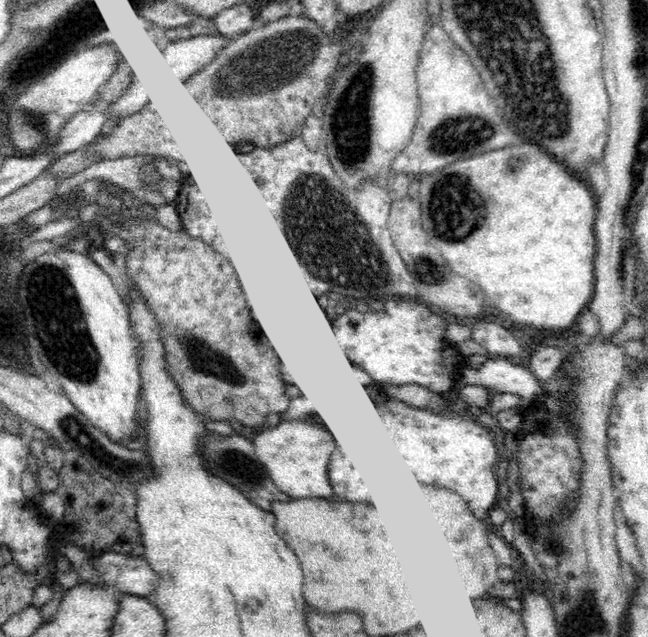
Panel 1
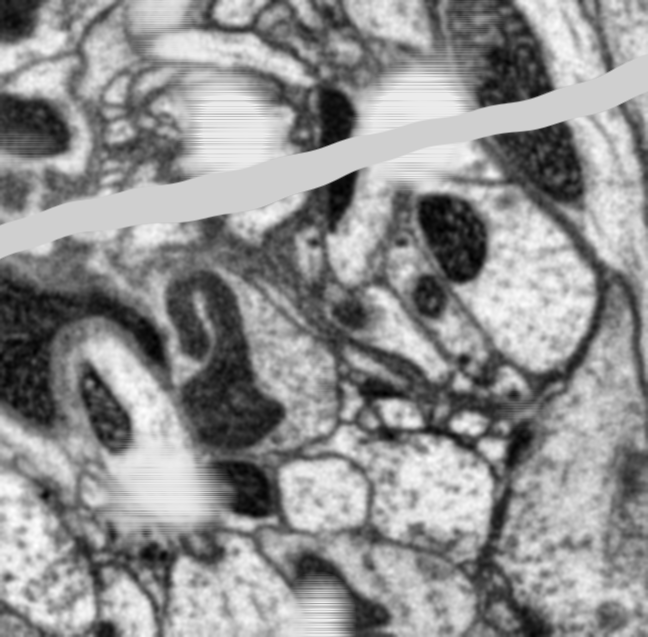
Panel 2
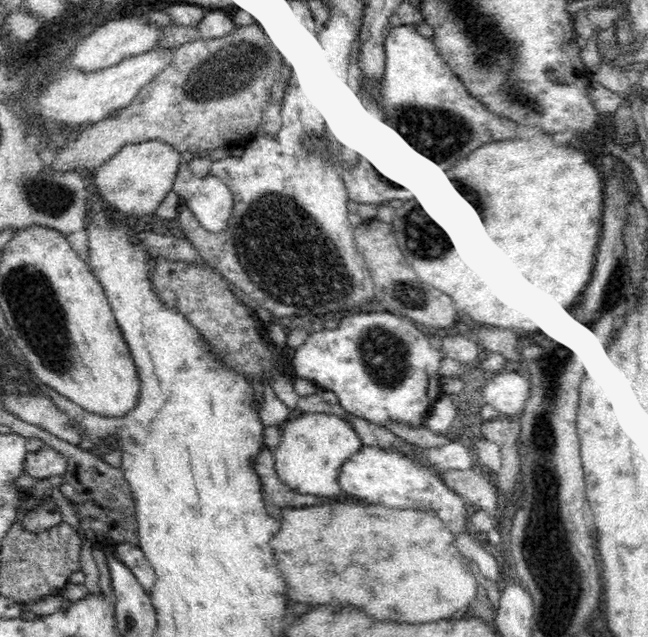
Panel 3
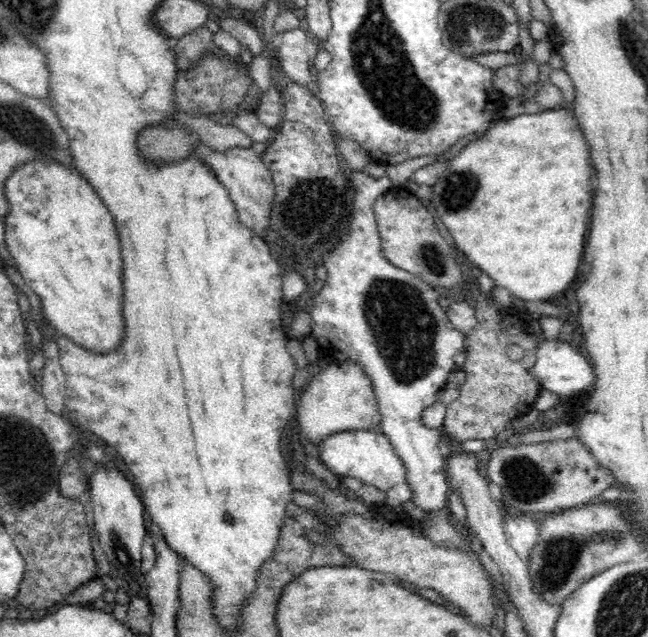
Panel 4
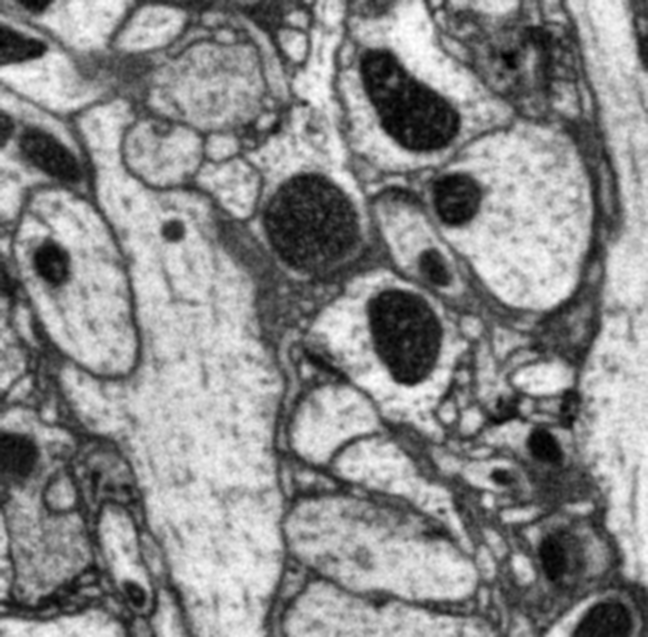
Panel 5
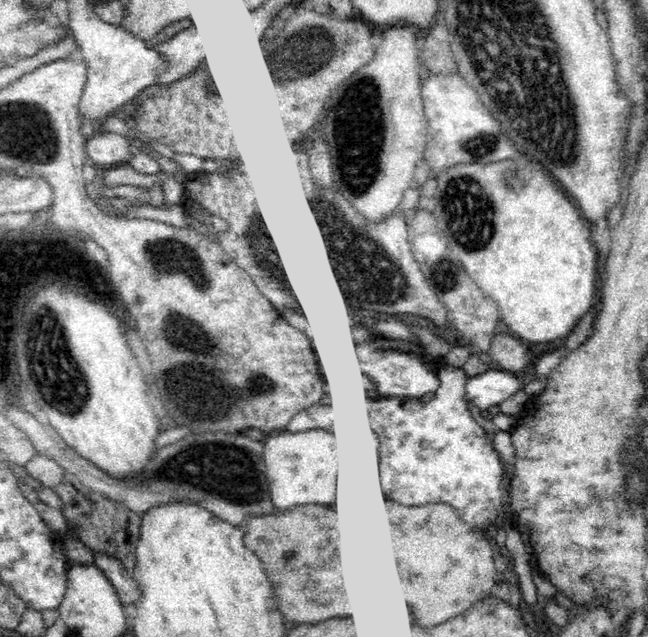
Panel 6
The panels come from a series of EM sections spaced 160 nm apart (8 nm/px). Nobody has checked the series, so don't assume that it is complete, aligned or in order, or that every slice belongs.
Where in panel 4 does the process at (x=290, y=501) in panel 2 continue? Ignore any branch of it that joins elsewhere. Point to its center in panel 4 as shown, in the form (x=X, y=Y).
(x=340, y=399)

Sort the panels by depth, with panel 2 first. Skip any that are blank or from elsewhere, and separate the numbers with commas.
2, 6, 1, 3, 5, 4

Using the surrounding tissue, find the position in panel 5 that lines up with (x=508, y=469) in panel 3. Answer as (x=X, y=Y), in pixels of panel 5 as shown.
(x=513, y=462)

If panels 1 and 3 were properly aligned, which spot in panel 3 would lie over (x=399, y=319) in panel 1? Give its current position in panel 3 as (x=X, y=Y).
(x=374, y=348)

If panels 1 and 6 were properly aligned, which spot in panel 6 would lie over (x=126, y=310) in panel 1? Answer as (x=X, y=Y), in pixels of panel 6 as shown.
(x=120, y=312)

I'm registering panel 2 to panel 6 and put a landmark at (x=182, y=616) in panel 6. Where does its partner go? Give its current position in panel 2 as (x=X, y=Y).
(x=210, y=613)

